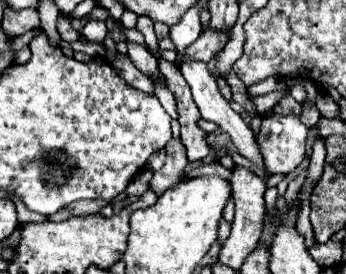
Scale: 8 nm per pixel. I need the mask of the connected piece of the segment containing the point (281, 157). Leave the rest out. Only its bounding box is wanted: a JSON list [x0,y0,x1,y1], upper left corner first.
[256,114,308,174]

